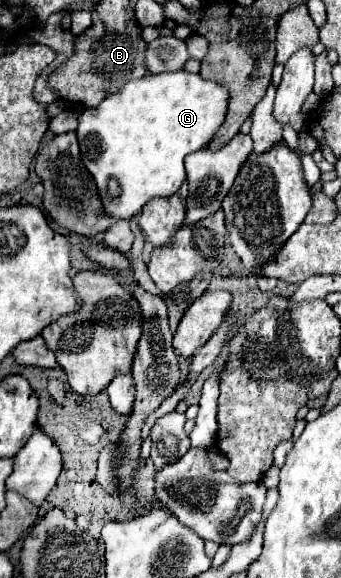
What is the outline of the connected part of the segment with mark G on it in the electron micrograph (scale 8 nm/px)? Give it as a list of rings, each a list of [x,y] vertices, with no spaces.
[[[164,72],[148,74],[144,78],[128,82],[118,94],[108,96],[100,106],[84,110],[78,118],[78,140],[82,162],[96,180],[106,214],[112,218],[132,218],[142,212],[144,204],[152,198],[170,198],[180,190],[186,180],[184,158],[196,150],[206,148],[218,126],[222,126],[228,110],[228,98],[224,86],[212,80],[204,80],[200,74],[190,72]]]

